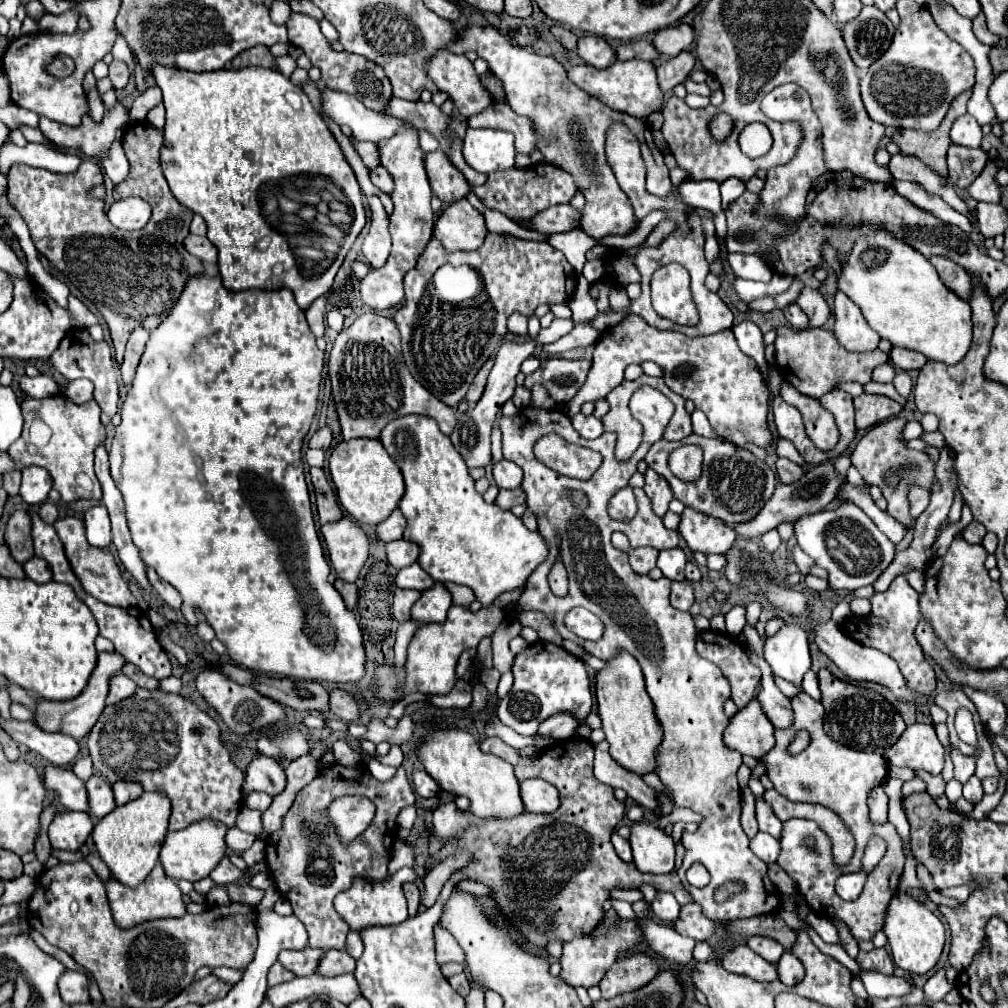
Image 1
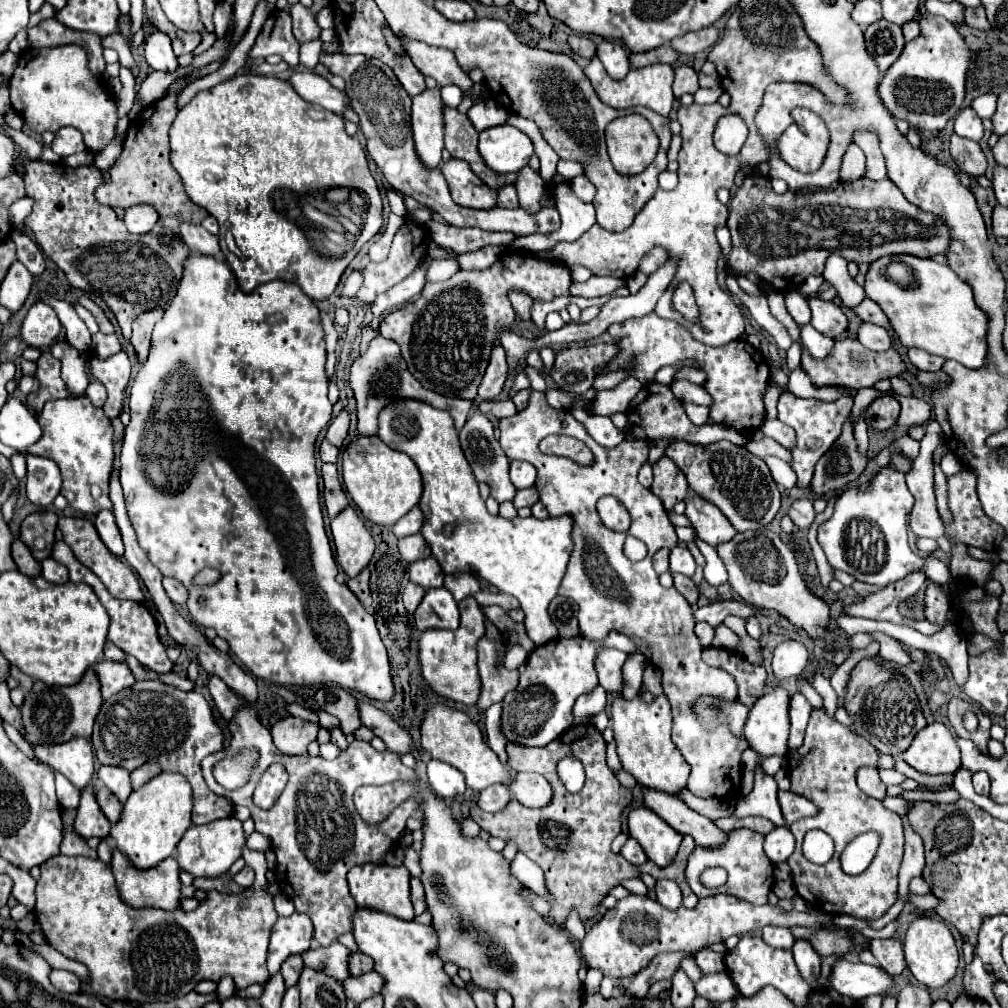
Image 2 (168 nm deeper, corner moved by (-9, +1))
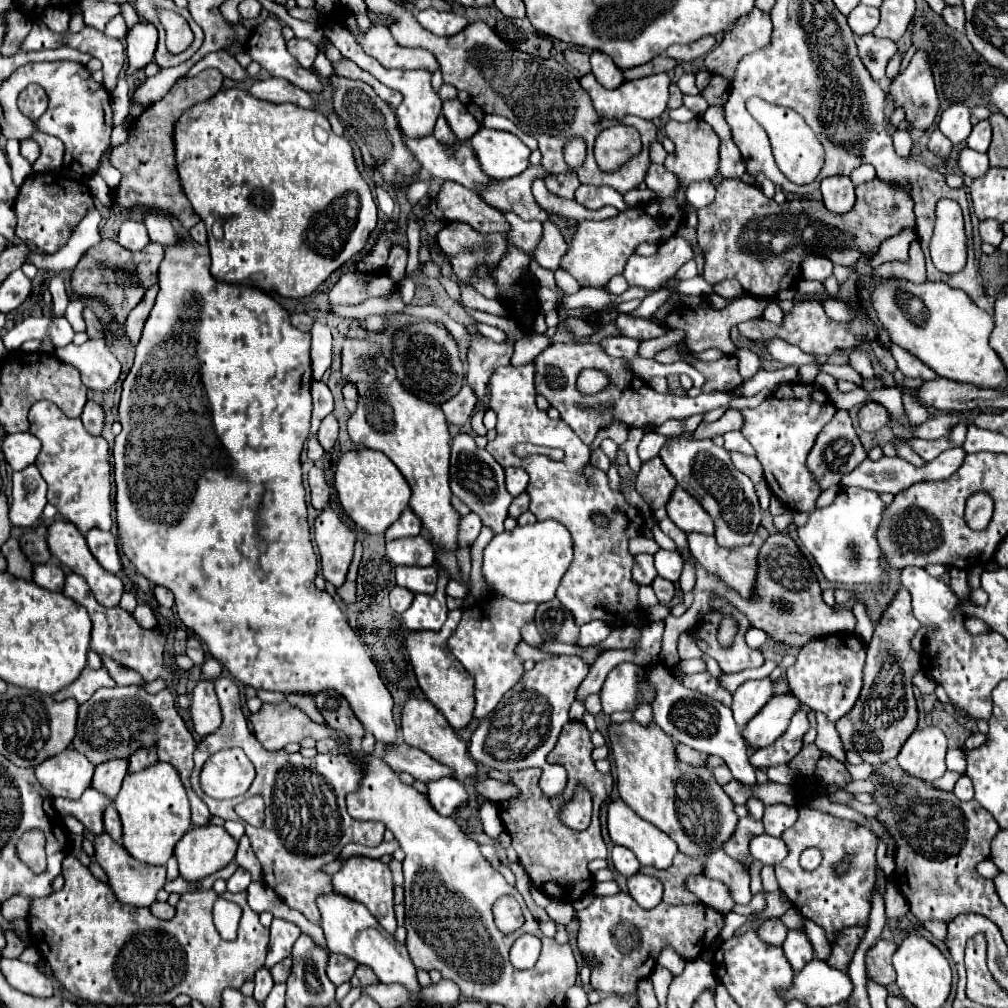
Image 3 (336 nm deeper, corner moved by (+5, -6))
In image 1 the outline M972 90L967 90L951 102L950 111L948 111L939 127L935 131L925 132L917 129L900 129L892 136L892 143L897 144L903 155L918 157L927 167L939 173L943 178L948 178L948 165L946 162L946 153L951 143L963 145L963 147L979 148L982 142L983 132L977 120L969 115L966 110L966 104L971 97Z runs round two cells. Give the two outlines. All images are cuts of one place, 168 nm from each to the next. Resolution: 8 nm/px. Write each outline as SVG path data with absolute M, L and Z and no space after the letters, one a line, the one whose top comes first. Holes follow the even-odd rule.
M967 90L951 102L948 111L935 131L925 132L917 129L900 129L892 136L892 143L897 144L903 155L918 157L927 167L948 178L946 153L951 146L950 129L957 118L967 113L966 104L972 90Z
M965 113L953 122L950 129L950 139L952 143L963 145L963 147L979 148L983 138L981 128L972 115Z

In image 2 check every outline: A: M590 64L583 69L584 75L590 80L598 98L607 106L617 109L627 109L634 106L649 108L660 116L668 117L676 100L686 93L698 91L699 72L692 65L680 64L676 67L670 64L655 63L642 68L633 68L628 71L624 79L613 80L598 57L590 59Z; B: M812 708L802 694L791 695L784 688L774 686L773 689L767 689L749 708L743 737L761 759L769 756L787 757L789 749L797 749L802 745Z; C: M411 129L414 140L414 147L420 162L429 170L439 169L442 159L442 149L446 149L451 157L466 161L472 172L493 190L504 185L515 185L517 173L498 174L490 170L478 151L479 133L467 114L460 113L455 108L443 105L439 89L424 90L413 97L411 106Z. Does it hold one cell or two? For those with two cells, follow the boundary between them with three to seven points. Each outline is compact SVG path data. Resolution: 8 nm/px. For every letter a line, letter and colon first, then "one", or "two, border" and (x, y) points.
A: two, border (673, 67), (672, 92), (676, 99)
B: two, border (791, 695), (787, 709), (789, 719), (787, 746), (789, 748)
C: two, border (443, 105), (441, 108), (443, 120), (442, 139), (445, 147)

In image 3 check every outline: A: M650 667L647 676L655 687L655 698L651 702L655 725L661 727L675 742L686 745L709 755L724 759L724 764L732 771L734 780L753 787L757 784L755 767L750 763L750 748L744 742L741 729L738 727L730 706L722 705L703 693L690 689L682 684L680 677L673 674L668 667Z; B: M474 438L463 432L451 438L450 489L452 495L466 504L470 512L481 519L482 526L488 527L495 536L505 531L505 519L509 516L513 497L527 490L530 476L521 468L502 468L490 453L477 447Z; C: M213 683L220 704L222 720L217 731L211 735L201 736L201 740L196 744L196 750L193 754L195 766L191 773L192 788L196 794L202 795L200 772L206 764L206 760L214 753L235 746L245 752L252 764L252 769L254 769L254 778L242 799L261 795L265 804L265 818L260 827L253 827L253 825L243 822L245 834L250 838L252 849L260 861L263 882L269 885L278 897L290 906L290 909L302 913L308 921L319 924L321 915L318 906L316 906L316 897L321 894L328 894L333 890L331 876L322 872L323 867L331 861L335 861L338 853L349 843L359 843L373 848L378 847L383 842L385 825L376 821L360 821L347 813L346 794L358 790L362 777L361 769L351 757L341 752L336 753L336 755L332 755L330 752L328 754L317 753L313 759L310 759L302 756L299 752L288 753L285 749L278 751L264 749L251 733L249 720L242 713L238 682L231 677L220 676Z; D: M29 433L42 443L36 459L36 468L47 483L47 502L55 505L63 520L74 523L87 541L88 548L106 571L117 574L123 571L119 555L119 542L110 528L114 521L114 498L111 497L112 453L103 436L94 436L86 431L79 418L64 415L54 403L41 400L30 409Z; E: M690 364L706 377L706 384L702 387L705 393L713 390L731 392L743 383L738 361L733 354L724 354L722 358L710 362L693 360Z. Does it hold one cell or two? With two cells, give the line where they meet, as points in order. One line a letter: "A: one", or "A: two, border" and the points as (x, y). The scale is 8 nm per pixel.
A: one
B: two, border (505, 468), (504, 483), (507, 492), (512, 497)
C: one
D: two, border (109, 531), (94, 527), (84, 535)
E: one

